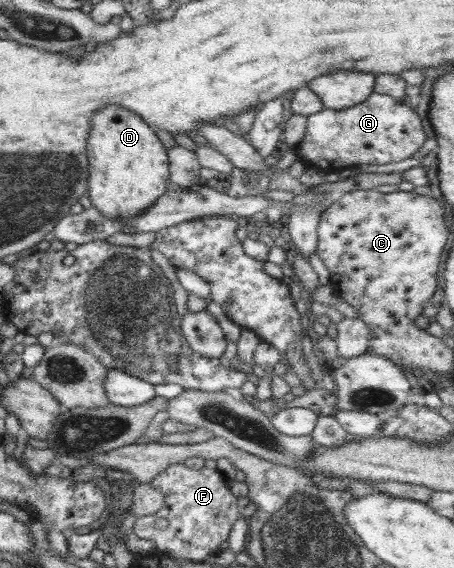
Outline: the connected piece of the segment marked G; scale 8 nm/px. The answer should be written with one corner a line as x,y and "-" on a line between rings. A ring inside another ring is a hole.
373,92
365,101
349,109
323,108
307,118
305,137
296,148
300,159
305,160
316,170
324,171
333,178
336,173
357,165
385,165
414,157
414,153
425,143
426,135
416,109
397,101
394,97

